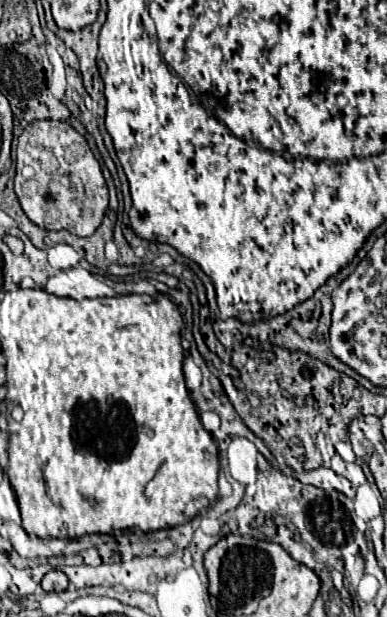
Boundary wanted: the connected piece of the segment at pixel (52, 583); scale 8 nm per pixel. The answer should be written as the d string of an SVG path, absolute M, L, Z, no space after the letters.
M59 569L49 571L49 573L43 577L43 581L41 581L43 591L57 591L57 593L59 593L59 591L65 591L67 585L69 585L67 575L63 575L63 571L59 571Z

